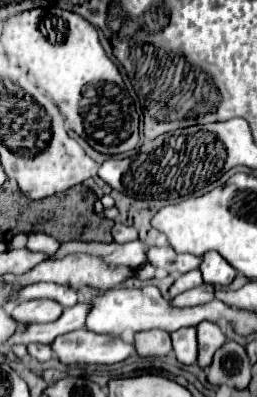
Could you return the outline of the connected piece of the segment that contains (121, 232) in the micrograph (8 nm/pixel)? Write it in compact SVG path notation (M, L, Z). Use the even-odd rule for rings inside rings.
M115 223L111 229L113 241L115 243L127 243L127 241L135 241L137 239L137 229L135 227L127 227L123 223Z

